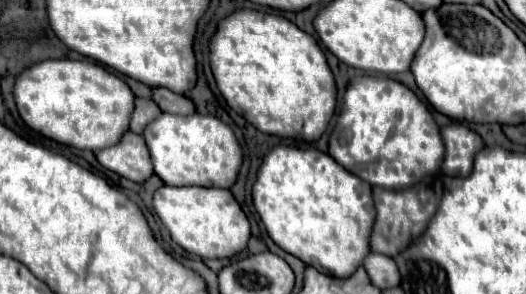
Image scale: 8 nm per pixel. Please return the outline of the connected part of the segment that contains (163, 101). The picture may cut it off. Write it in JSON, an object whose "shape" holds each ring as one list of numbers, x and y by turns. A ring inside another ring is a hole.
{"shape":[[154,89,152,99,158,103,158,107,164,113,176,113,176,115,194,115,196,113,196,105,178,93,172,93,170,89]]}

